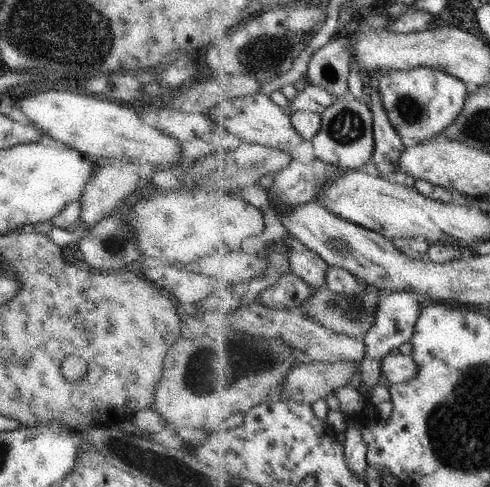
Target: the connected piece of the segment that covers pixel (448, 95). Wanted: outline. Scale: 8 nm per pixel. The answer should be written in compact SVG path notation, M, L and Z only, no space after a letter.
M427 66L386 72L385 77L375 85L383 98L392 124L410 144L429 142L442 135L464 112L467 95L471 91L460 77Z

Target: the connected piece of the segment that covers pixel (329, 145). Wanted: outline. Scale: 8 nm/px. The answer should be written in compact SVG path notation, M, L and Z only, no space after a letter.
M346 96L323 114L323 127L312 141L316 158L341 169L358 171L373 160L376 150L375 116L368 99Z

